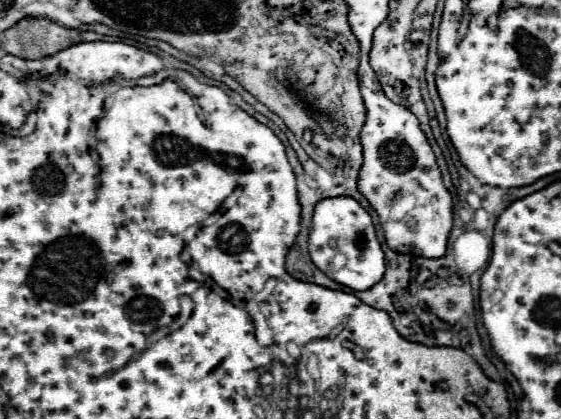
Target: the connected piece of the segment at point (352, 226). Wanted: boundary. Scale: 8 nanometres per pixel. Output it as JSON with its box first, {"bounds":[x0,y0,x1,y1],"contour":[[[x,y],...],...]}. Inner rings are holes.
{"bounds":[309,197,385,291],"contour":[[[333,197],[317,203],[313,213],[313,227],[309,235],[309,255],[313,263],[321,271],[325,271],[333,281],[353,291],[371,289],[371,285],[379,283],[385,273],[385,259],[383,259],[381,245],[375,237],[371,215],[351,197]],[[337,243],[339,243],[339,249],[337,249]],[[337,253],[343,253],[347,257],[347,263],[335,271],[331,269],[331,263]]]}

